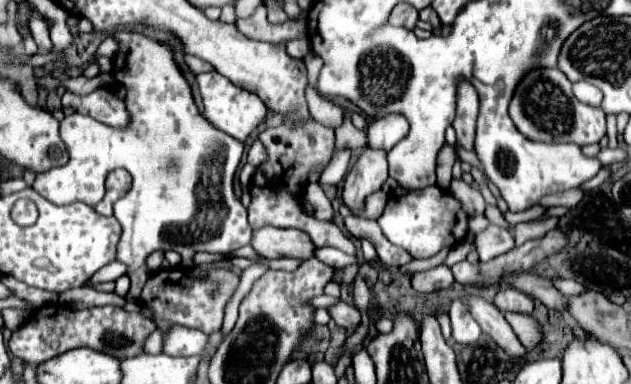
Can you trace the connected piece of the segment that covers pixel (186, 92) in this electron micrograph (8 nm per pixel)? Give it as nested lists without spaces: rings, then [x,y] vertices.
[[[115,31],[113,39],[119,43],[119,51],[113,57],[113,77],[127,89],[125,105],[129,111],[129,123],[125,127],[109,127],[88,115],[74,113],[66,116],[61,121],[59,135],[67,145],[69,163],[37,175],[33,189],[55,205],[69,205],[81,201],[94,207],[106,192],[107,173],[111,173],[117,167],[123,167],[133,175],[131,191],[115,203],[115,219],[123,227],[123,235],[117,245],[117,261],[127,265],[127,275],[131,279],[127,301],[139,303],[141,289],[151,275],[145,261],[153,251],[177,251],[181,255],[181,265],[191,277],[205,278],[207,270],[193,263],[193,255],[197,251],[231,253],[251,241],[253,229],[247,223],[247,209],[239,203],[239,199],[233,193],[233,175],[243,155],[243,143],[223,133],[221,129],[215,129],[215,125],[201,115],[201,111],[195,105],[191,85],[183,77],[167,43],[151,39],[139,31]]]

